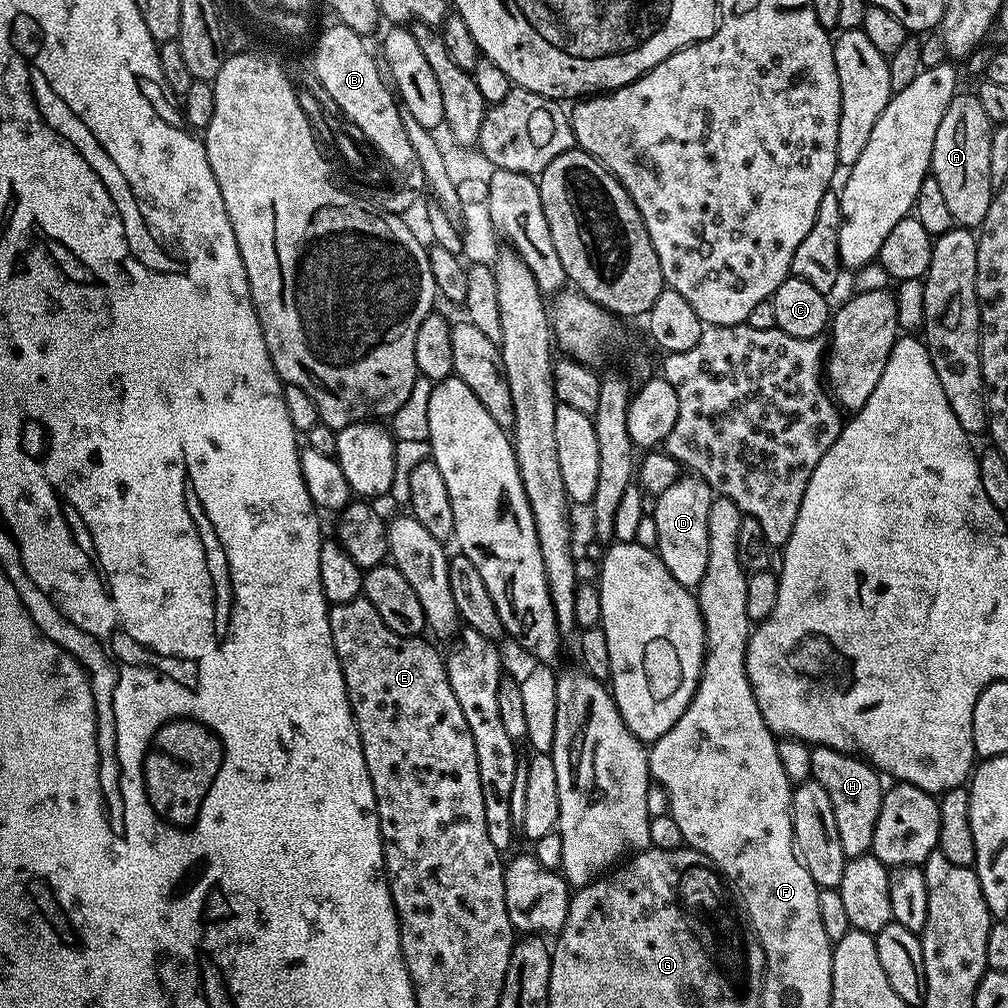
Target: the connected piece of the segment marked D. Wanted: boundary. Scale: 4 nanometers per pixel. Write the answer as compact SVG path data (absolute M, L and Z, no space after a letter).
M695 474L681 475L660 496L655 497L654 515L658 526L656 548L660 561L683 588L695 589L706 574L708 557L708 515L714 499L712 488Z

